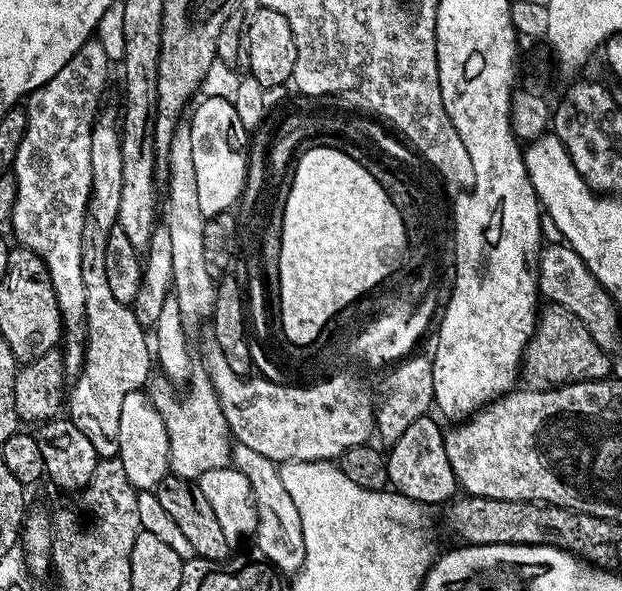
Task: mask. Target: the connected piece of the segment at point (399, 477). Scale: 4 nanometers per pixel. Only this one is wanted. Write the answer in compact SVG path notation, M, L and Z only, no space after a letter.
M427 416L420 420L412 420L410 427L404 431L404 436L393 442L389 447L390 452L385 455L389 485L397 493L423 504L446 501L449 503L460 490L456 476L452 472L452 464L448 464L443 427L438 427L439 419L435 418Z

